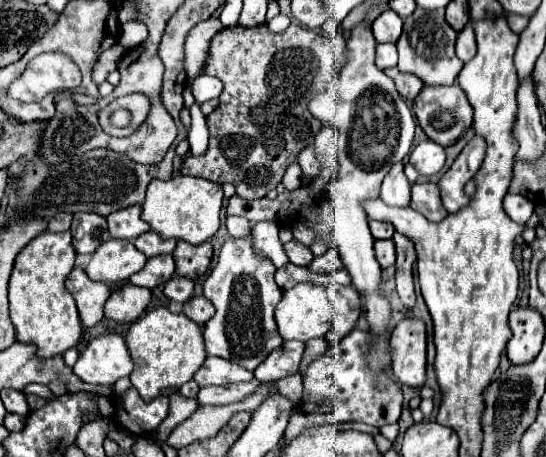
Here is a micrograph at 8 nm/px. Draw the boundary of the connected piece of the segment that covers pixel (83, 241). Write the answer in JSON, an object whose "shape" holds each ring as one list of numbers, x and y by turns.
{"shape":[[79,212,73,216,71,232,73,232,73,246,79,254,91,254,111,238,107,230,107,220,99,214,87,212]]}

